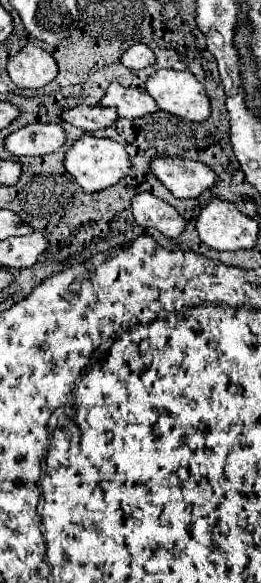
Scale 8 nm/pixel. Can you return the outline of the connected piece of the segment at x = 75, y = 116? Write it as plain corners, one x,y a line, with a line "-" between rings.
77,105
73,109
63,111
61,119
65,123
71,123
83,131
97,131
109,127
117,119
117,111
113,107
89,107
89,105

